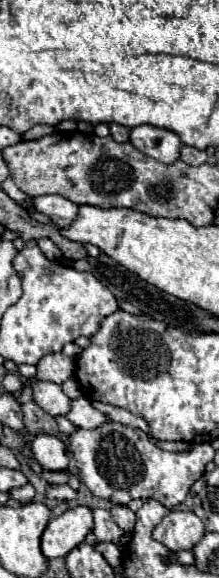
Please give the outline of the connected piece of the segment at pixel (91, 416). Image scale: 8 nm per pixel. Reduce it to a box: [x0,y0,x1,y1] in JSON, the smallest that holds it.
[66,397,108,429]

